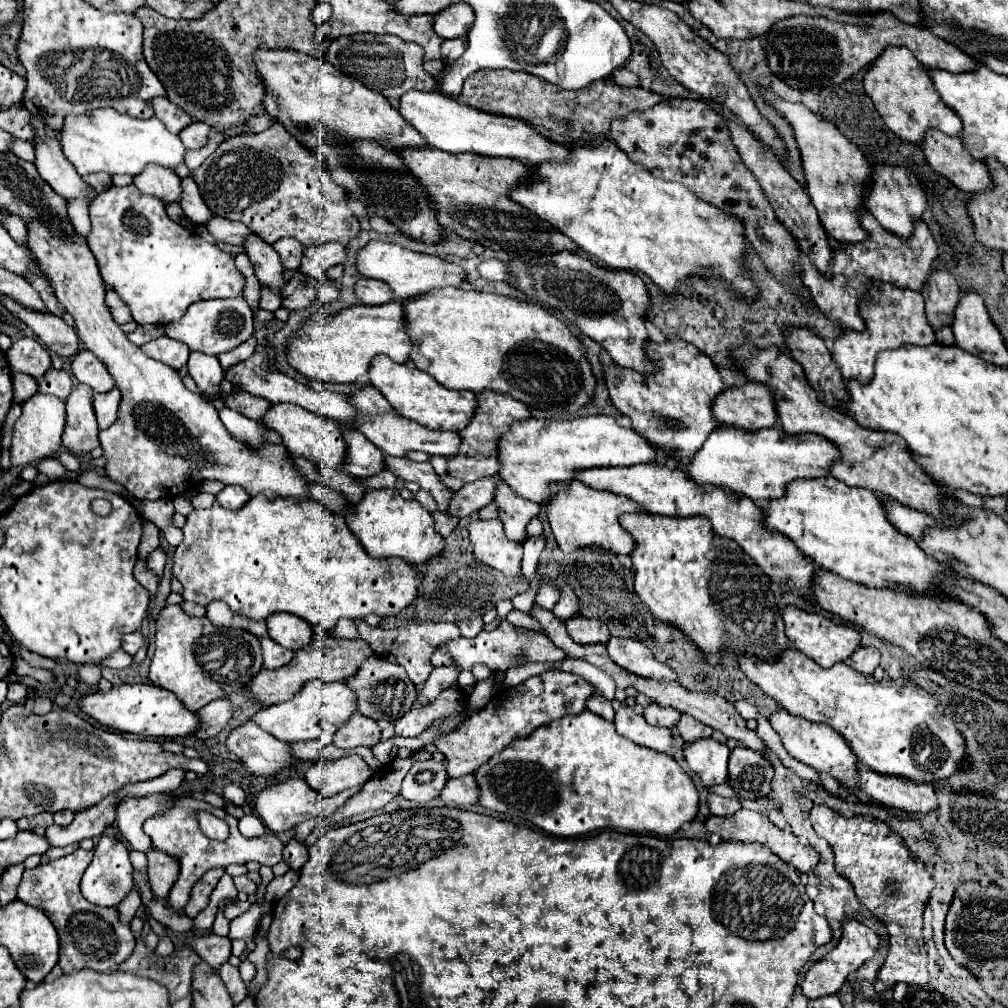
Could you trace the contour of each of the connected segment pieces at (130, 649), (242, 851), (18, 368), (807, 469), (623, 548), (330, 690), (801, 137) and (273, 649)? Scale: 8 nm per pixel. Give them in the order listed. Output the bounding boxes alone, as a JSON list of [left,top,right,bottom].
[[122,632,146,656],[144,796,284,910],[6,338,50,380],[682,424,838,500],[544,480,642,554],[254,680,356,744],[762,88,872,242],[260,638,294,670]]

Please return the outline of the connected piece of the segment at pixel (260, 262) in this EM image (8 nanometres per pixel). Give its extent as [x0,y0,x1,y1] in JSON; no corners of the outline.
[242,234,284,292]

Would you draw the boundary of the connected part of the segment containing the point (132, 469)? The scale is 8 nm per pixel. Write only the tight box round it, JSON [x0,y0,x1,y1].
[26,220,310,500]

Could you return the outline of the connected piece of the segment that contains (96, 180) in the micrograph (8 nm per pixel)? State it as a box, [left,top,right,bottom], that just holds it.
[84,174,112,192]

